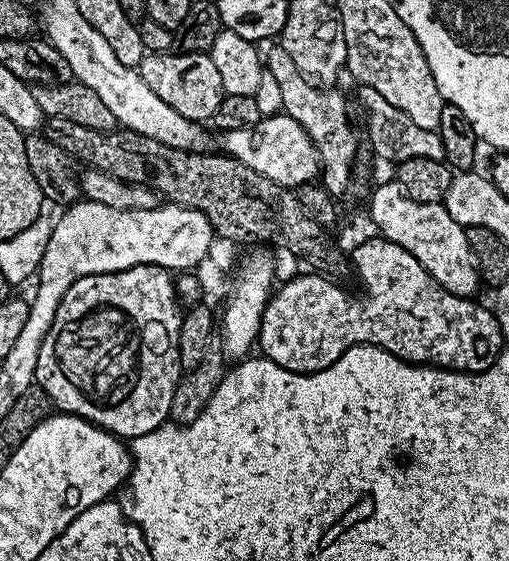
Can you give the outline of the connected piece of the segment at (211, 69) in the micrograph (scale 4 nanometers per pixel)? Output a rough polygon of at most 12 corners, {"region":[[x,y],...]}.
{"region":[[146,53],[157,96],[206,123],[225,96],[210,53]]}

